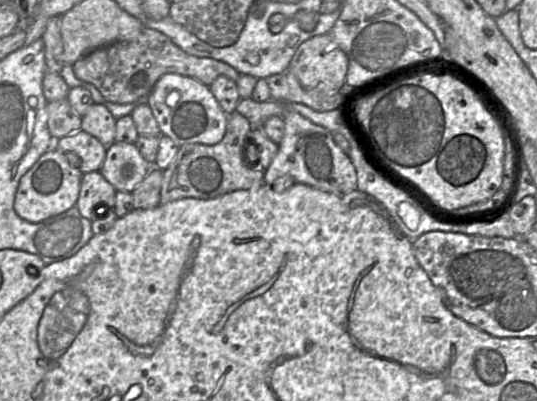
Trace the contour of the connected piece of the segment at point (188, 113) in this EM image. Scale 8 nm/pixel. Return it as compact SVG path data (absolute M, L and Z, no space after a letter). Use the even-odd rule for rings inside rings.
M166 73L155 83L146 97L146 102L158 123L161 135L170 137L178 146L188 143L213 145L220 142L225 135L228 115L219 105L209 86L195 78ZM173 90L180 93L180 98L175 106L168 106L166 99Z

